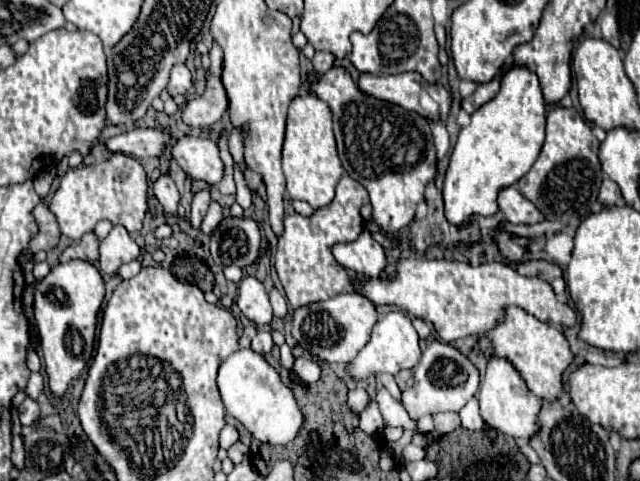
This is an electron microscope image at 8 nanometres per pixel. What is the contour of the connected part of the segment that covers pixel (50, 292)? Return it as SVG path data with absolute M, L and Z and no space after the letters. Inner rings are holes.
M69 261L59 263L47 277L35 283L35 325L43 349L49 385L55 395L63 395L71 381L85 369L93 355L97 313L105 297L103 279L93 263Z

